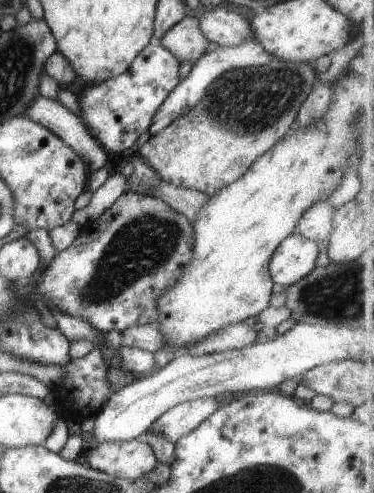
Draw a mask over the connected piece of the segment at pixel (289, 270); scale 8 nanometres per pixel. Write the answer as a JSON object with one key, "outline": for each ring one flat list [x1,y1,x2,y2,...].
{"outline":[[290,234,275,247,269,259,268,269,273,284,289,287,315,269,315,260,320,250,319,243]]}

